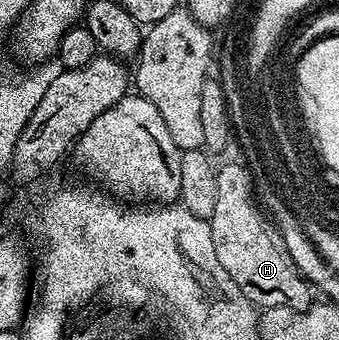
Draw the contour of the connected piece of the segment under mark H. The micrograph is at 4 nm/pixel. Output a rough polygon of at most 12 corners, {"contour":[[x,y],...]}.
{"contour":[[243,163],[220,164],[212,249],[257,309],[314,288]]}

